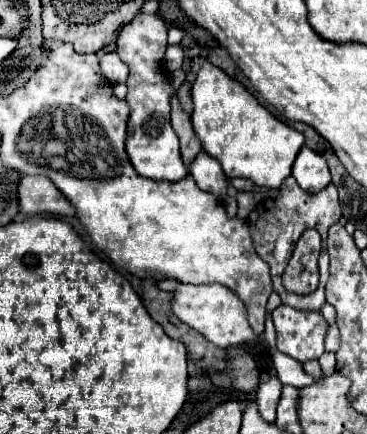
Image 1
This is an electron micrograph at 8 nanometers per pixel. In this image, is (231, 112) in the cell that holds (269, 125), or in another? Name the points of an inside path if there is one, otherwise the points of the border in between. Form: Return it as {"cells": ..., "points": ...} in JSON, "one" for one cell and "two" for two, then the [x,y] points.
{"cells":"one","points":[[258,125],[242,129]]}

